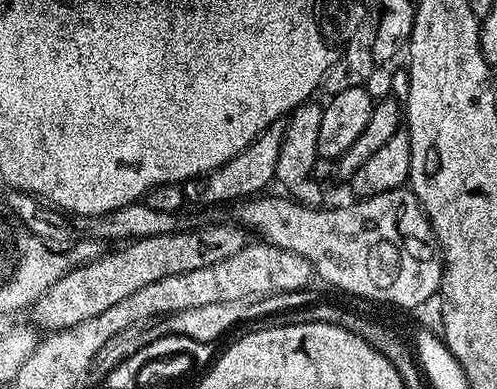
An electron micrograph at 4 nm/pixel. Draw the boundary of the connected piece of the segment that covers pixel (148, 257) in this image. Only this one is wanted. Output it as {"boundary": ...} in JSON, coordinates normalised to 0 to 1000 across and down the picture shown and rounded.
{"boundary":[[[423,578],[386,594],[360,589],[352,599],[272,612],[217,656],[153,681],[68,774],[60,792],[70,828],[64,830],[74,843],[85,841],[82,848],[117,853],[201,810],[241,769],[254,769],[270,748],[320,717],[439,676],[493,638],[493,591],[471,578]]]}

